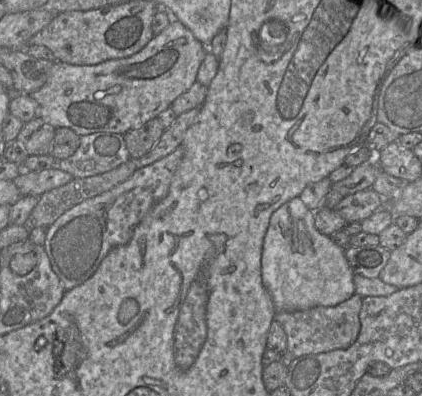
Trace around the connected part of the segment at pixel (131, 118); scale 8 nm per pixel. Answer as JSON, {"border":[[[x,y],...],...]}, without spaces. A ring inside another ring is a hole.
{"border":[[[172,19],[167,27],[165,27],[158,35],[155,35],[147,45],[139,52],[125,58],[111,59],[103,61],[96,65],[72,65],[61,61],[54,62],[54,66],[51,70],[51,75],[47,79],[46,83],[37,91],[33,92],[29,96],[38,103],[38,117],[43,119],[46,123],[50,124],[54,128],[66,127],[73,130],[79,136],[89,135],[98,132],[112,132],[125,134],[129,130],[142,126],[147,121],[157,117],[162,111],[169,108],[173,101],[189,90],[193,83],[197,81],[197,72],[199,66],[203,62],[207,49],[200,41],[198,41],[193,33],[184,26],[180,21]]]}

